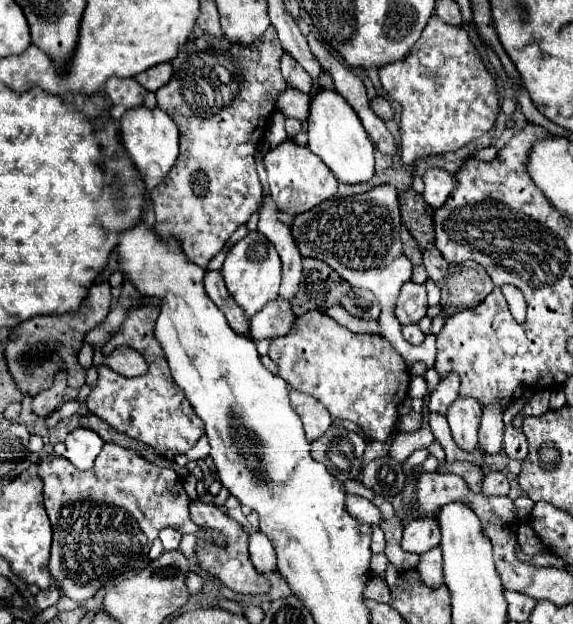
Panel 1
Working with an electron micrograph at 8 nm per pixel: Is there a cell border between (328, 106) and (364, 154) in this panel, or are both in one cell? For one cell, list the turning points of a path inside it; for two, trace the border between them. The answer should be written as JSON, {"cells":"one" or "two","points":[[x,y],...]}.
{"cells":"one","points":[[359,153]]}

